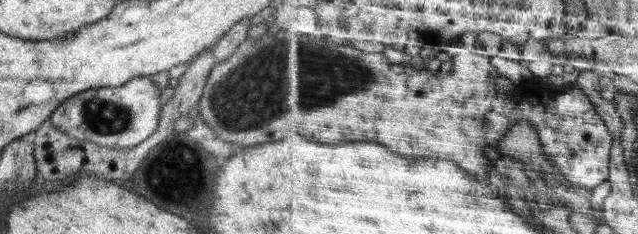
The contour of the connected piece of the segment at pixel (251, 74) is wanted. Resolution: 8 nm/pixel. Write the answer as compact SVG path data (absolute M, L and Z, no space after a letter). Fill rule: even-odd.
M267 27L258 32L254 32L249 37L241 42L235 49L234 54L211 68L207 81L205 82L203 93L199 96L197 102L197 112L200 118L207 124L212 131L216 133L218 138L226 142L234 142L234 144L264 144L264 142L274 142L274 140L282 140L282 138L292 138L292 136L306 136L310 140L318 140L324 144L340 144L340 142L380 142L386 144L388 148L394 148L394 152L400 152L402 156L410 156L412 160L426 160L426 158L446 158L446 160L454 160L458 164L462 164L462 168L466 168L472 176L478 176L478 180L488 180L490 172L486 166L486 148L496 148L500 146L500 142L506 138L506 134L520 122L520 120L530 120L532 125L536 127L541 142L544 154L550 156L550 160L554 160L556 165L561 170L561 174L567 180L579 185L587 190L599 190L602 185L611 180L611 160L613 159L613 132L610 130L605 117L598 112L597 105L593 100L588 98L588 94L580 87L573 86L569 90L557 89L555 84L535 84L524 83L522 86L516 86L509 91L498 90L498 78L500 72L498 68L492 64L492 58L488 56L480 56L480 54L460 54L454 60L454 68L452 74L442 74L420 70L412 64L404 65L404 63L392 63L388 61L388 56L381 52L360 52L361 49L352 48L353 45L330 44L323 40L316 40L313 36L305 34L285 33L281 30L276 31Z

